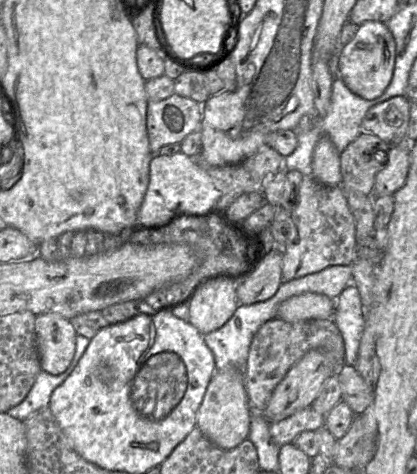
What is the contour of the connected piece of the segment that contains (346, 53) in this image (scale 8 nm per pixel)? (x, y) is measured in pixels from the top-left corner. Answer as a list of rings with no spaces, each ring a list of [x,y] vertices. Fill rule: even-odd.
[[[368,21],[361,24],[354,38],[340,47],[335,55],[335,69],[355,95],[373,100],[380,97],[392,79],[396,54],[396,42],[384,22]]]

